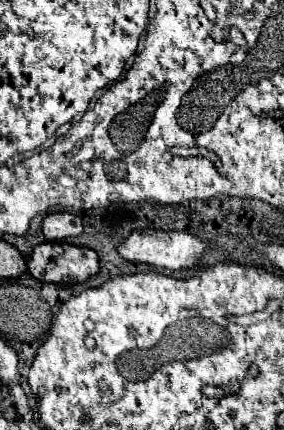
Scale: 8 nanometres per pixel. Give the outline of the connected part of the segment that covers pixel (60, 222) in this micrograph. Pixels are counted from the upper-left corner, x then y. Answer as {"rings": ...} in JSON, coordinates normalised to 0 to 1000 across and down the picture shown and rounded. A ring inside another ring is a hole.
{"rings":[[[197,493],[169,498],[148,516],[148,540],[162,558],[225,558],[246,549],[282,549],[289,544],[289,512],[268,498],[246,493]]]}

